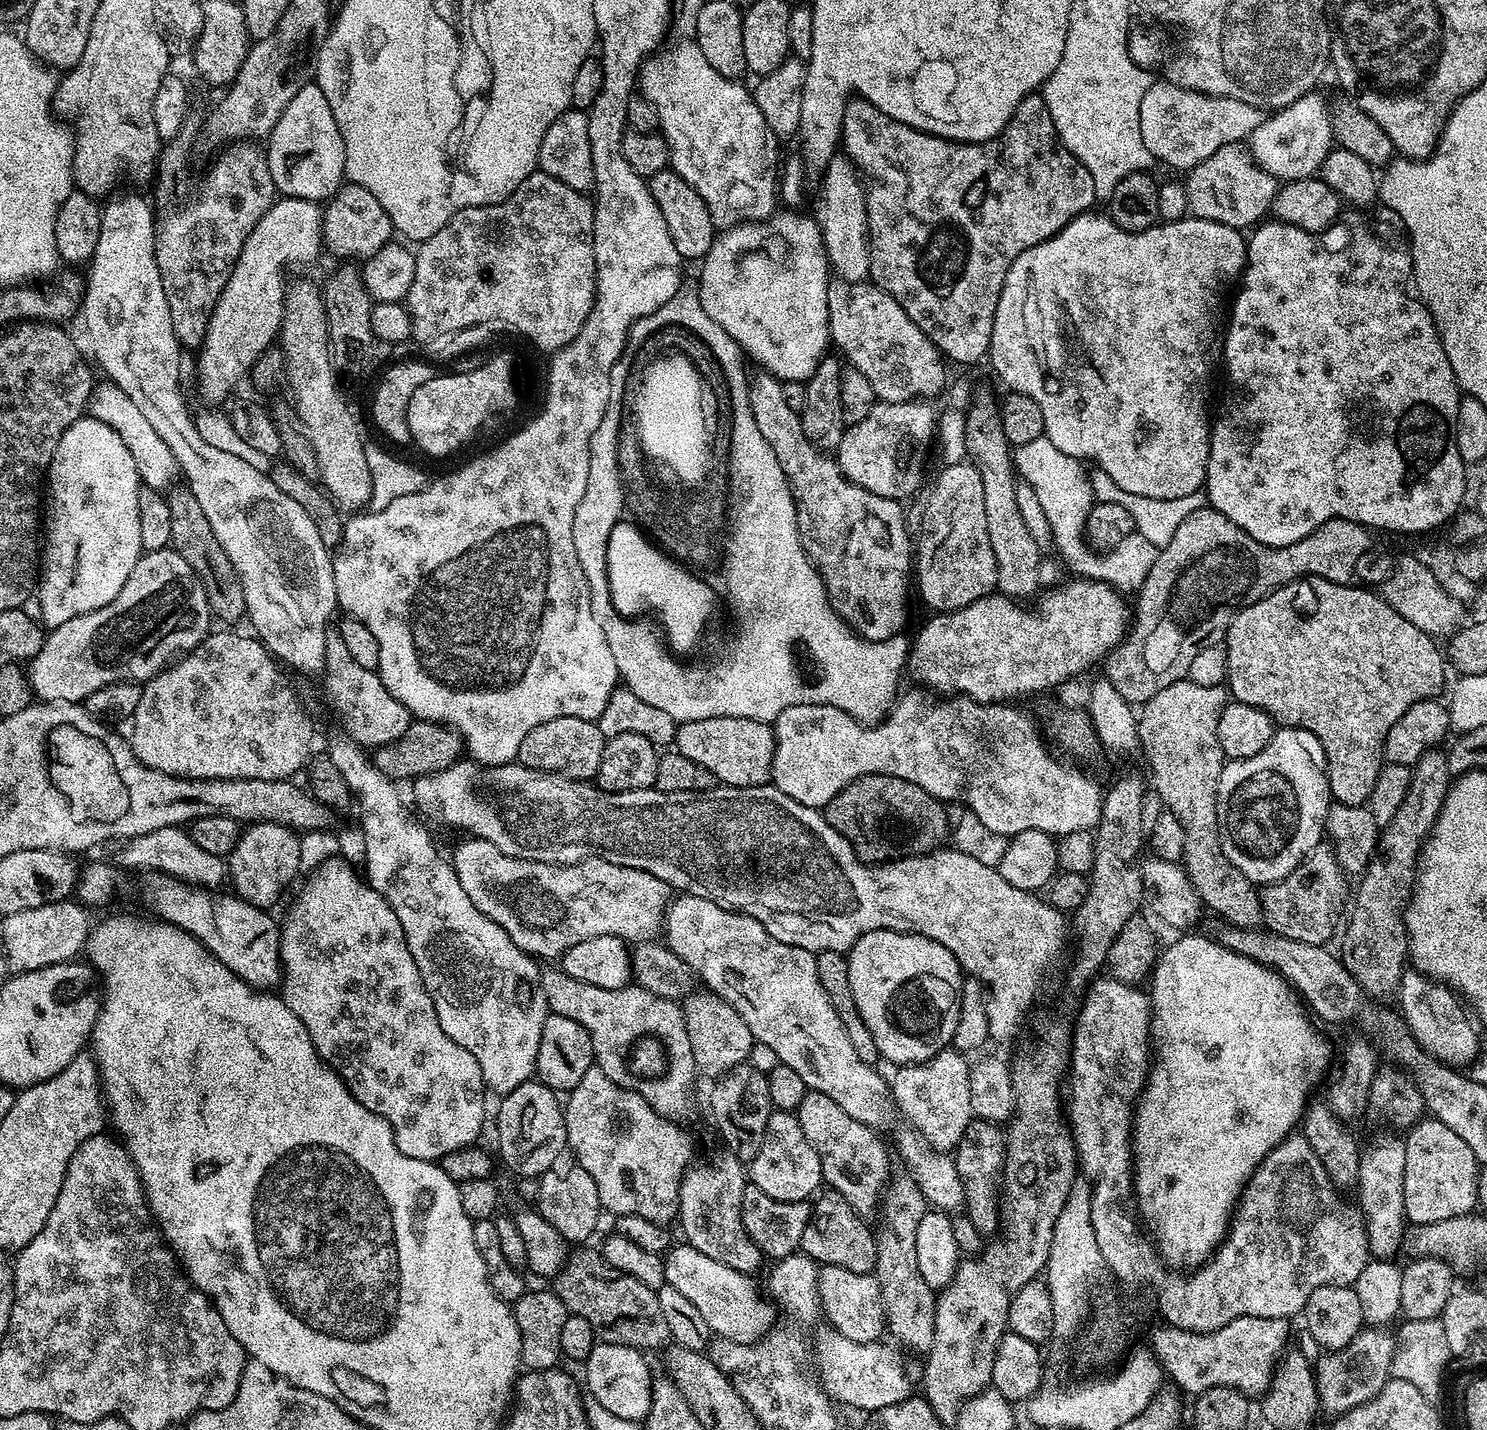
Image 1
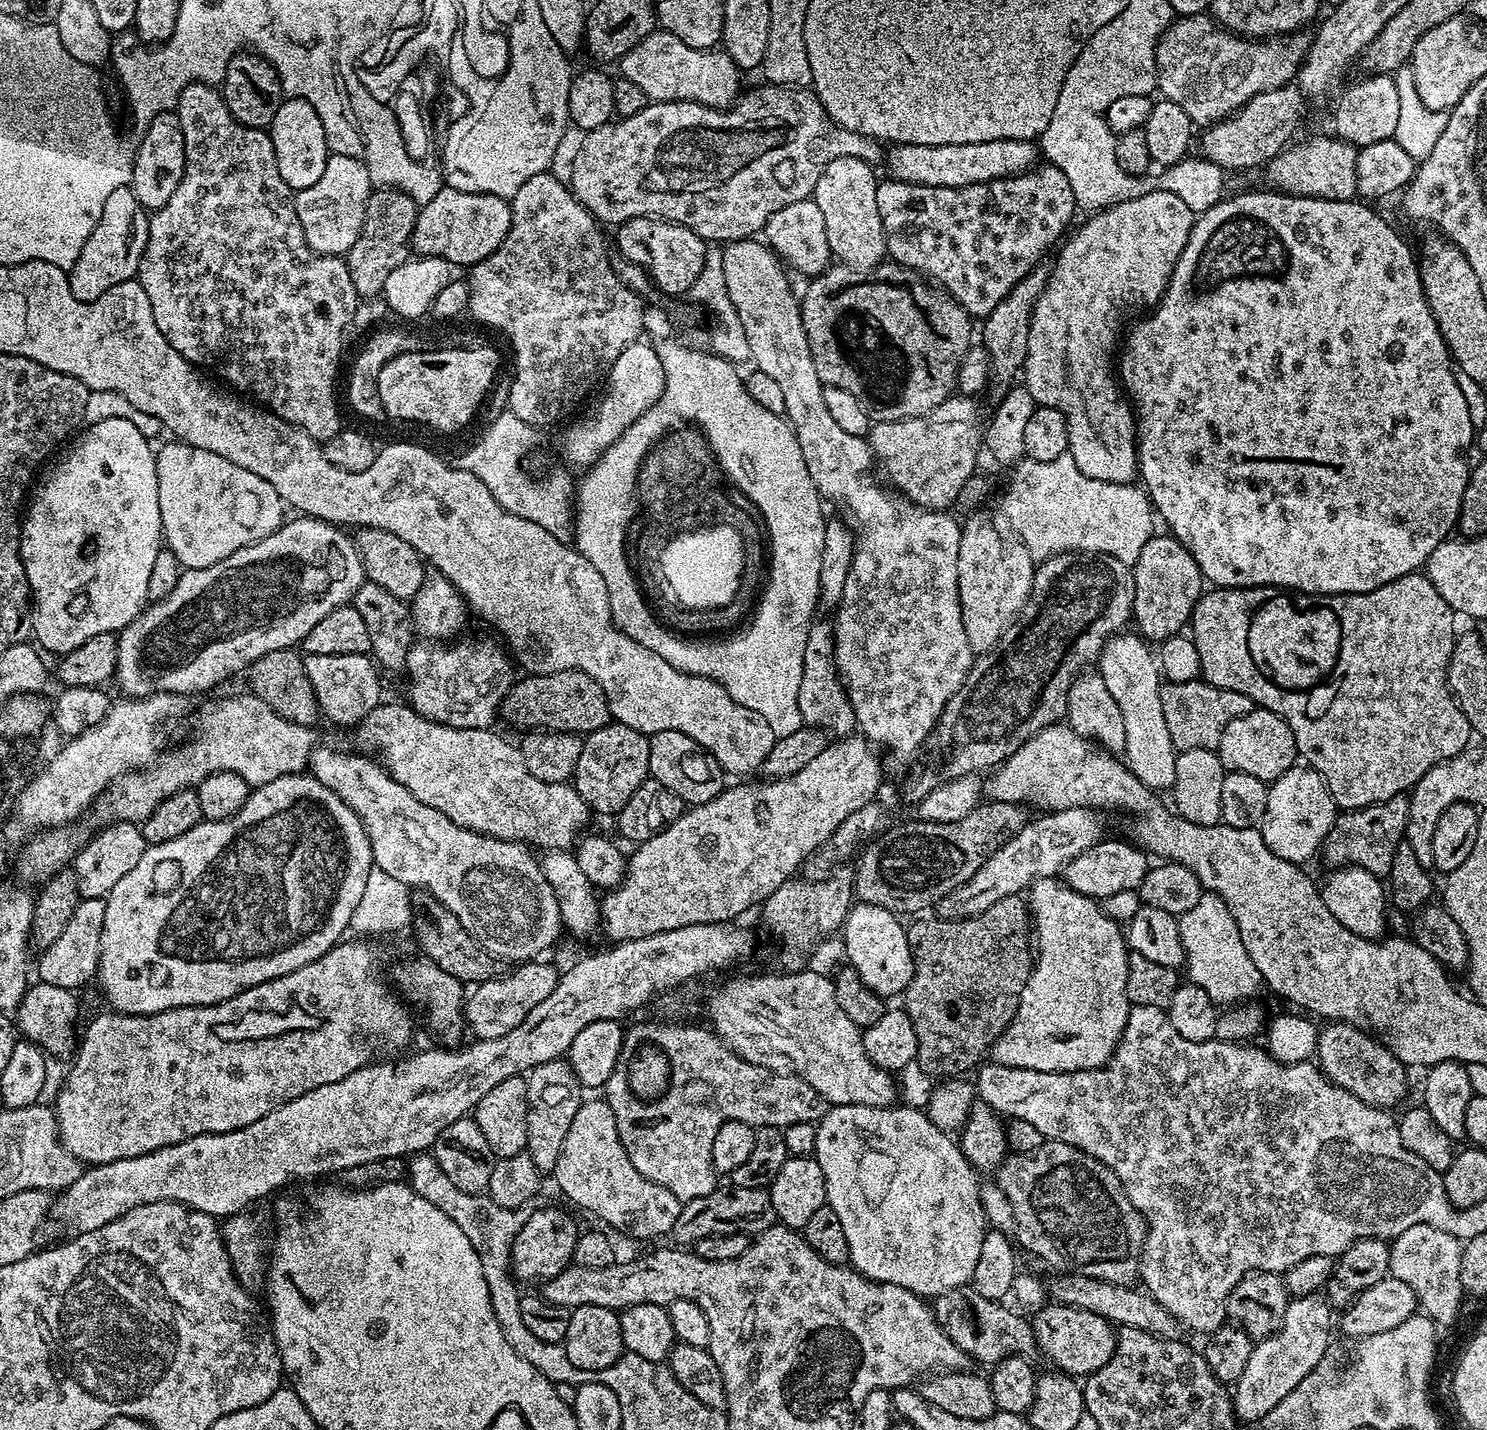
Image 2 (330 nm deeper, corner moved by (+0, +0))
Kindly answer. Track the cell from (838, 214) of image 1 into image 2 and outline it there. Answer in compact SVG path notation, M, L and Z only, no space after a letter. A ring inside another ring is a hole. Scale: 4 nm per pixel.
M995 140L946 146L893 144L887 149L886 165L887 175L893 180L935 188L961 188L1027 172L1037 163L1036 156L1038 160L1037 145L1031 140Z

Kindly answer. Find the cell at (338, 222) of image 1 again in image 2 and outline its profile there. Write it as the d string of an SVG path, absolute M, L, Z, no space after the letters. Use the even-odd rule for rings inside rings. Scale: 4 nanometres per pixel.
M446 188L416 213L410 248L416 256L441 256L454 266L471 266L482 262L506 238L512 225L512 206L494 194L459 192Z

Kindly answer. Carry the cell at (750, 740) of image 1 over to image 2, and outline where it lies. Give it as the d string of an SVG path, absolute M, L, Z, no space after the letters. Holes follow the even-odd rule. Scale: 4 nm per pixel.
M662 730L650 737L648 746L650 748L649 777L662 782L666 790L674 790L674 794L678 794L678 798L682 798L685 805L705 804L724 791L726 787L724 769L715 758L709 756L686 734L678 730Z

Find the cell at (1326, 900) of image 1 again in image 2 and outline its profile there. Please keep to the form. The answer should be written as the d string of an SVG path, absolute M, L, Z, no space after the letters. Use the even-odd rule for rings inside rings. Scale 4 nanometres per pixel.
M1404 794L1365 808L1341 811L1330 834L1326 834L1322 856L1325 856L1332 866L1355 866L1370 870L1370 874L1375 876L1387 877L1390 866L1394 866L1394 854L1398 846L1405 843L1409 818L1408 796Z

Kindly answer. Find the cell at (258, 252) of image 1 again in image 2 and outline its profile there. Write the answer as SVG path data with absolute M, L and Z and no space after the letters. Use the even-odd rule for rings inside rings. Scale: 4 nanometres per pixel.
M329 155L326 170L322 170L322 178L314 182L314 186L301 188L295 193L298 222L302 222L302 234L306 234L306 242L318 254L323 256L343 257L358 242L358 234L362 230L362 222L366 214L366 202L372 195L374 185L366 166L358 162L358 158L349 156Z

